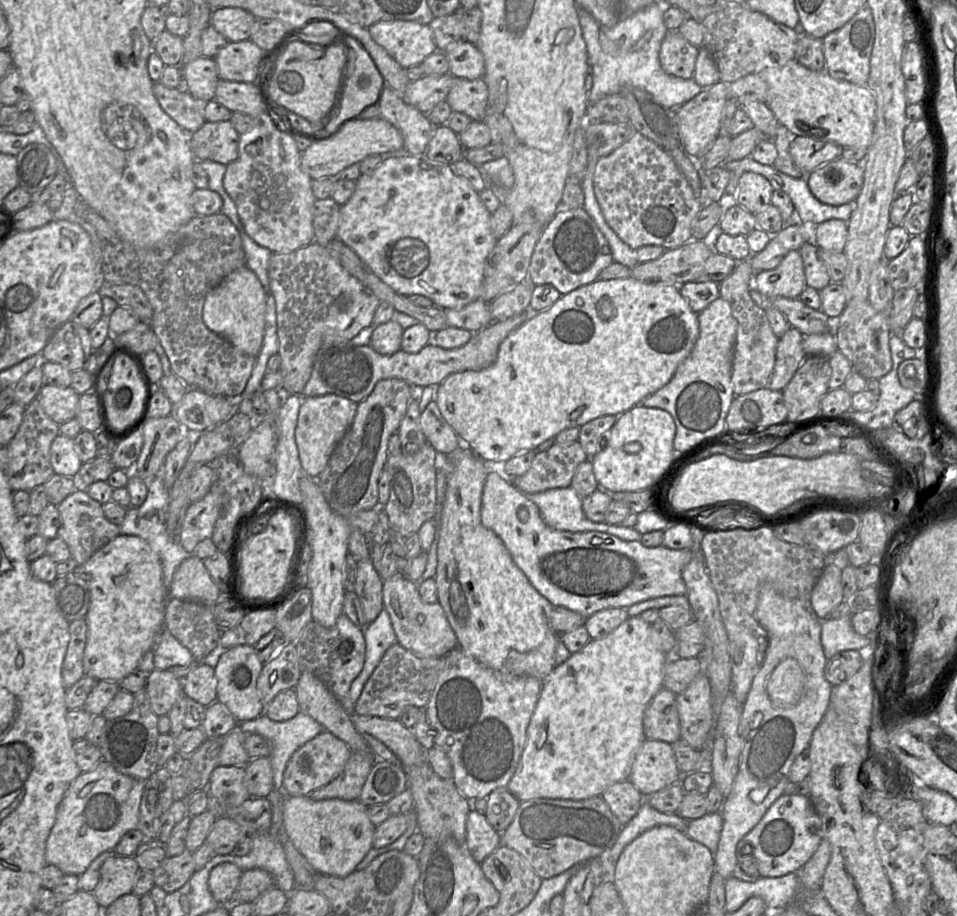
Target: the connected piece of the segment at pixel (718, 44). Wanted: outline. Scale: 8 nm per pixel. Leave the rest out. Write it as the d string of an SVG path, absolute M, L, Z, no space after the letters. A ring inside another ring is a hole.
M720 1L718 9L702 22L703 46L712 55L726 84L770 67L785 65L795 59L799 36L793 28L775 22L768 16L749 9L744 4Z

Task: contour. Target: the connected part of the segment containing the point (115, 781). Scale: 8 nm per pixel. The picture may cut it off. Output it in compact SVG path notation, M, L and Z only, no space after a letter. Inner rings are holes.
M105 760L93 770L82 772L58 806L55 823L46 841L47 864L57 866L64 874L79 876L101 853L114 850L124 834L138 828L144 782L119 772Z

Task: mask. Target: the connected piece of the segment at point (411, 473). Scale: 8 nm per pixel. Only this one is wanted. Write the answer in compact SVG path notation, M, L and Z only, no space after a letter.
M425 443L414 455L391 454L385 462L385 470L389 475L389 499L384 510L391 531L404 538L417 533L425 521L435 518L436 453L429 443Z

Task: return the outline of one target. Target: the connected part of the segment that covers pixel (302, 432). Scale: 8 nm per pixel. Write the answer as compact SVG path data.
M335 394L305 397L300 406L295 441L304 475L317 478L326 467L336 445L350 428L358 403Z

